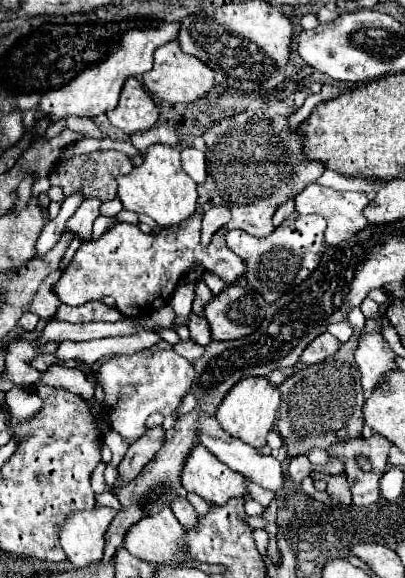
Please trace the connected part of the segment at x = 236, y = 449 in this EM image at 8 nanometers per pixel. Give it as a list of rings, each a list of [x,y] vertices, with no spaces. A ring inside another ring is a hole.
[[[201,417],[201,429],[199,429],[199,441],[203,447],[207,447],[217,459],[221,459],[223,463],[227,463],[233,471],[241,473],[243,477],[251,479],[253,483],[261,485],[263,489],[269,489],[273,493],[279,493],[283,487],[285,487],[285,479],[287,479],[287,473],[283,469],[283,463],[279,463],[273,455],[261,455],[257,449],[249,447],[247,443],[235,439],[235,437],[229,437],[217,423],[215,417]]]

